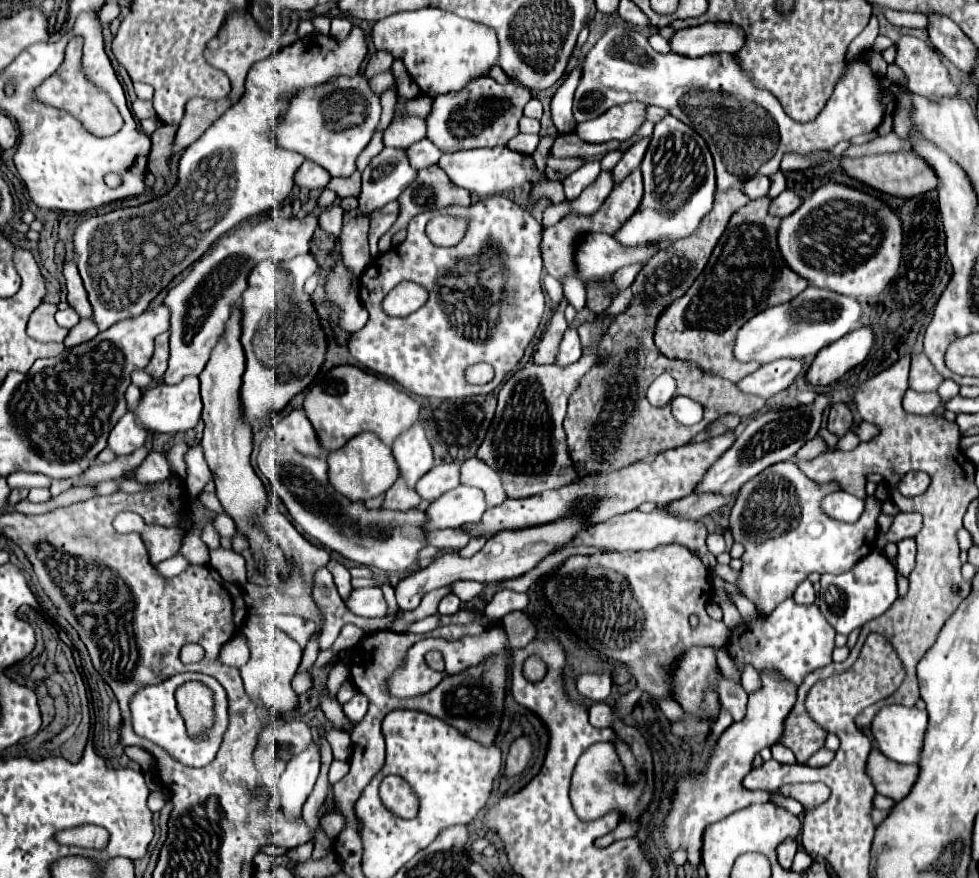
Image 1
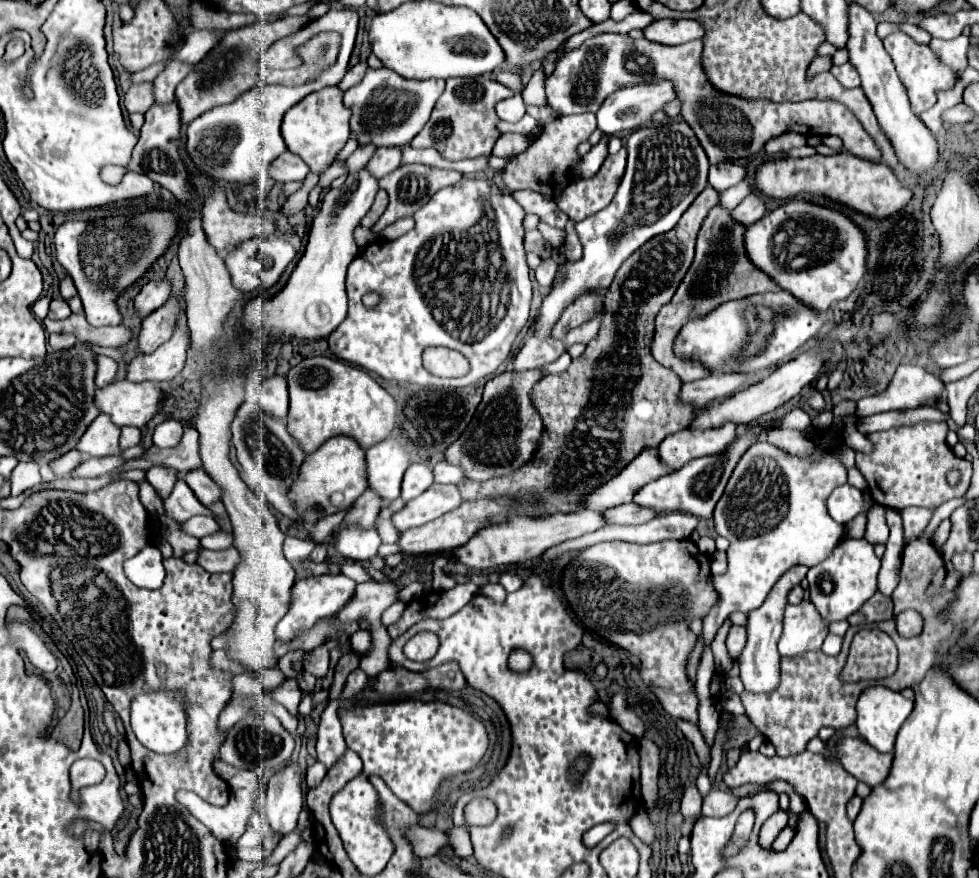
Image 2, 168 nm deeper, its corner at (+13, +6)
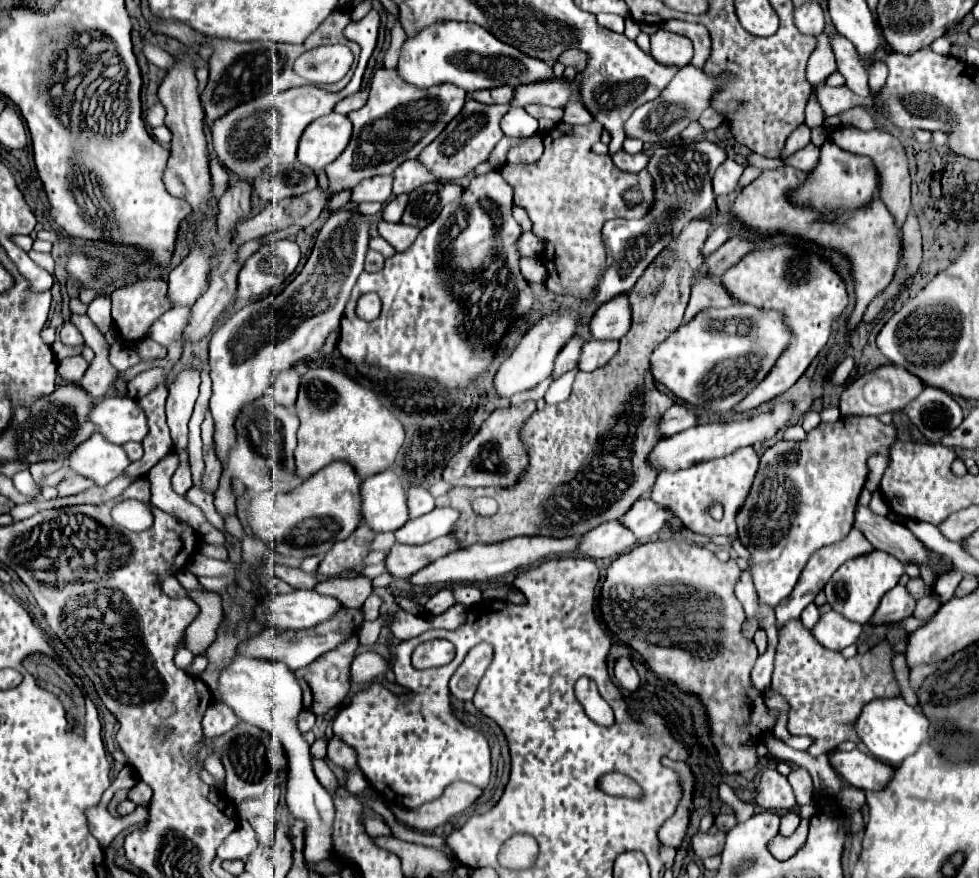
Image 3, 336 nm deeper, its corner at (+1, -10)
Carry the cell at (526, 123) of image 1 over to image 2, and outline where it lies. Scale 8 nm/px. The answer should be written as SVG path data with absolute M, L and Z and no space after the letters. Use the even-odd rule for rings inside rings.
M516 94L516 96L496 104L496 114L498 114L498 118L502 118L506 122L518 122L526 114L526 106L522 102L522 96Z

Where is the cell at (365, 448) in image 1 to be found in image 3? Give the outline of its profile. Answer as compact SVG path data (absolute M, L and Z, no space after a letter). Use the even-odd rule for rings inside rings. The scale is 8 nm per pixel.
M338 460L284 496L276 496L274 492L254 494L248 500L246 510L252 534L266 540L278 554L294 558L324 556L336 542L346 540L346 536L362 522L360 484L362 478L354 466Z

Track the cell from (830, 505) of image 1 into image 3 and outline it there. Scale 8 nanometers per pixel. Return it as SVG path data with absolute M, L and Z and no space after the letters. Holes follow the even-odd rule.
M858 506L854 528L860 530L876 550L896 556L902 564L926 564L928 550L904 524L892 522L888 516L878 516L868 506Z

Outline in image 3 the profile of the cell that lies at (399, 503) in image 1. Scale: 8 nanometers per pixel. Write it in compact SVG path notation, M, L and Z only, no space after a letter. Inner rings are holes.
M362 522L344 542L332 546L332 550L324 556L324 560L318 566L320 574L340 576L342 572L348 572L348 570L362 572L366 566L364 558L370 552L370 544L374 536L376 532L366 522Z

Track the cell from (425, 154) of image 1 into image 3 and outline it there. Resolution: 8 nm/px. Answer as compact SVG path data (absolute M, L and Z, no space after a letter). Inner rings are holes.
M372 176L368 180L362 180L352 190L352 202L388 202L392 196L392 176Z

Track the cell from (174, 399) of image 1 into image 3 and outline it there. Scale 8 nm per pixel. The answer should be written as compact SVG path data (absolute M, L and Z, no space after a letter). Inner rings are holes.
M106 396L92 408L90 420L112 444L142 442L148 434L148 418L144 408L132 398Z

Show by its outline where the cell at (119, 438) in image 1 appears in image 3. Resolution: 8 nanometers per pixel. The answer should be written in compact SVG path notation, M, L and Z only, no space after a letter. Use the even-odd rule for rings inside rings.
M94 432L76 452L72 452L70 468L80 476L92 478L98 486L106 486L114 478L122 476L130 464L122 446L108 442L100 432Z

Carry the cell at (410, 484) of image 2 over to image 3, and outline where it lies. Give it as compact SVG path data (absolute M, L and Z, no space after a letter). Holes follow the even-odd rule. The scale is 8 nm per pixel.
M410 488L408 490L408 510L410 510L410 518L418 518L430 510L434 510L434 498L426 488Z

